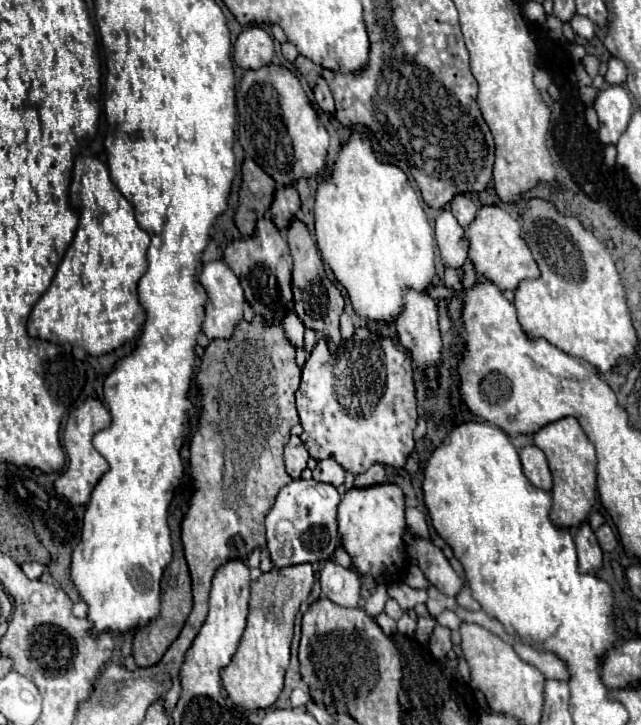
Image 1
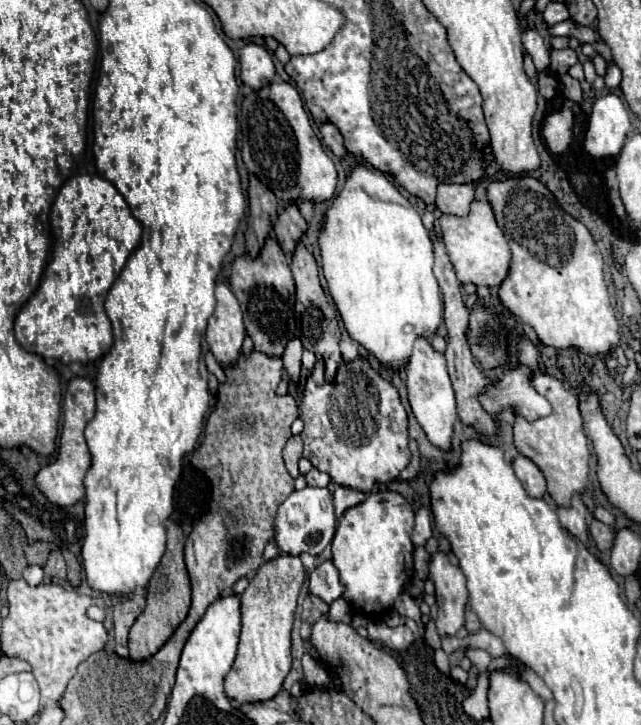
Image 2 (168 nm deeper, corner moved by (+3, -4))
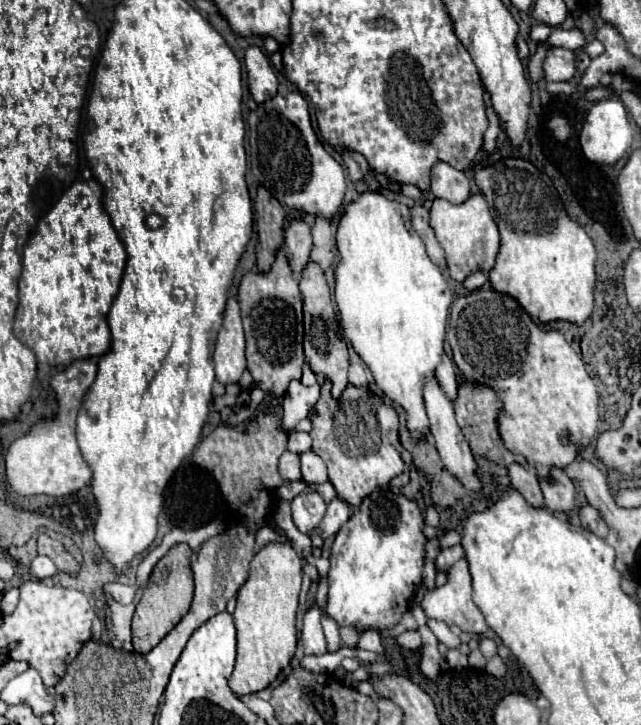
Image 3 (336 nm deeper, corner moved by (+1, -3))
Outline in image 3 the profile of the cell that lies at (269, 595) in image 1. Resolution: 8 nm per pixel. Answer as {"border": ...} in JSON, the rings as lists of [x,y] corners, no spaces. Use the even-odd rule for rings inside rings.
{"border":[[[269,543],[253,557],[249,579],[243,583],[243,587],[237,593],[237,607],[233,613],[235,627],[237,627],[237,663],[233,675],[229,677],[229,687],[233,693],[249,695],[249,693],[263,691],[291,663],[297,645],[295,613],[297,613],[297,597],[301,589],[301,575],[303,575],[301,557],[295,553],[291,545]]]}

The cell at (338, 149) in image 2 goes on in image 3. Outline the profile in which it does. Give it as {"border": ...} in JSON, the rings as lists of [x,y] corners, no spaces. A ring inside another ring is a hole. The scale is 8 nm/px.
{"border":[[[343,149],[343,151],[341,151],[341,157],[343,157],[343,163],[347,165],[349,177],[351,177],[353,181],[359,181],[359,179],[365,175],[365,171],[369,169],[365,157],[359,155],[359,153],[355,153],[355,151],[351,151],[351,149]]]}

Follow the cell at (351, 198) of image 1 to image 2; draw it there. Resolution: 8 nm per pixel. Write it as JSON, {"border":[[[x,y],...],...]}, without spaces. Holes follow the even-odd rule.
{"border":[[[355,166],[351,176],[347,178],[343,190],[339,192],[339,196],[333,200],[331,208],[327,210],[327,220],[325,220],[325,228],[319,236],[319,246],[321,246],[321,258],[323,258],[323,276],[327,280],[329,286],[329,294],[341,314],[341,320],[349,332],[349,336],[353,340],[357,340],[367,352],[371,352],[381,366],[389,368],[389,370],[401,370],[405,364],[409,364],[409,356],[413,350],[413,344],[417,338],[433,338],[443,322],[443,300],[441,300],[441,290],[437,284],[437,278],[433,276],[433,246],[429,240],[427,230],[421,224],[421,216],[415,212],[415,208],[409,204],[407,198],[403,198],[399,194],[399,190],[387,180],[387,176],[379,170],[371,170],[365,166]]]}

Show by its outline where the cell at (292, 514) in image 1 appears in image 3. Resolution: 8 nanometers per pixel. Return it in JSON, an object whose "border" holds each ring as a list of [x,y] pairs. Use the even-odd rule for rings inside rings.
{"border":[[[305,489],[291,501],[291,511],[297,529],[311,537],[313,547],[321,547],[325,539],[317,533],[317,527],[327,511],[327,503],[323,501],[323,497],[313,489]]]}

